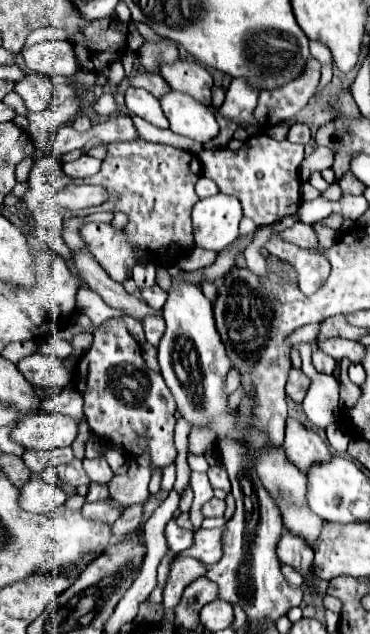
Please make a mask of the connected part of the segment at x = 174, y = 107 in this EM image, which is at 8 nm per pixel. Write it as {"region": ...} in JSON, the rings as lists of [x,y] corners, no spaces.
{"region":[[[172,90],[160,100],[160,104],[166,118],[170,120],[170,130],[174,134],[192,138],[200,144],[206,144],[218,136],[218,122],[214,112],[204,104],[198,104],[198,100],[192,96]]]}

